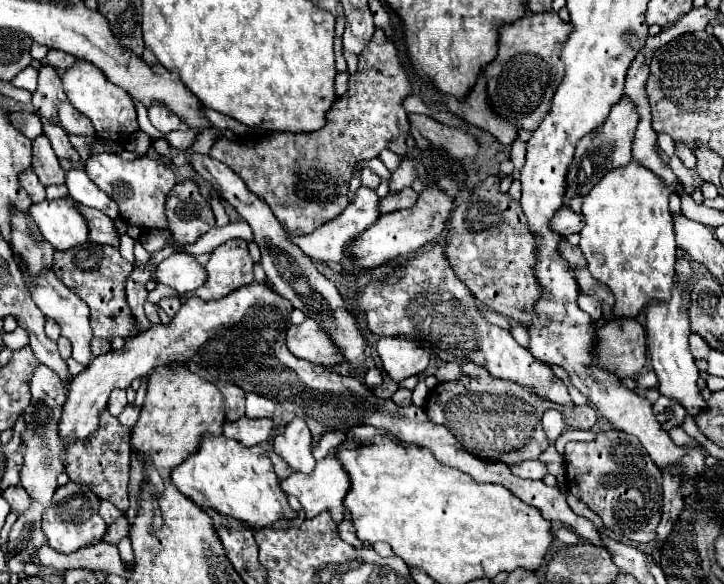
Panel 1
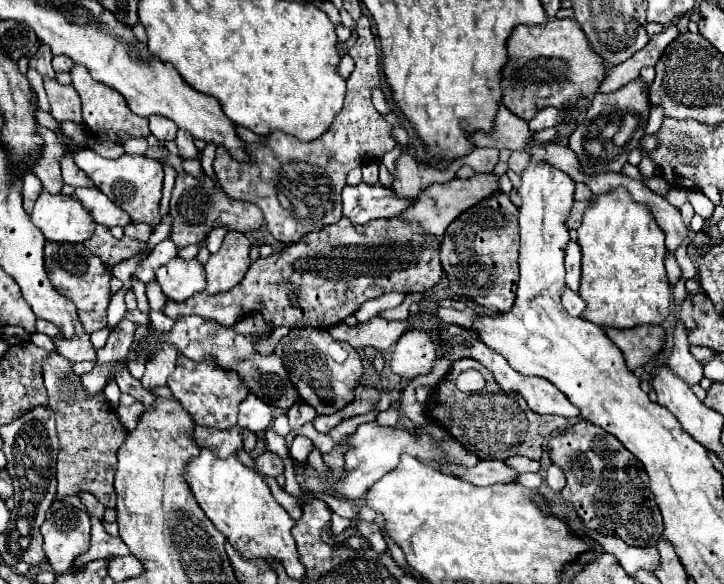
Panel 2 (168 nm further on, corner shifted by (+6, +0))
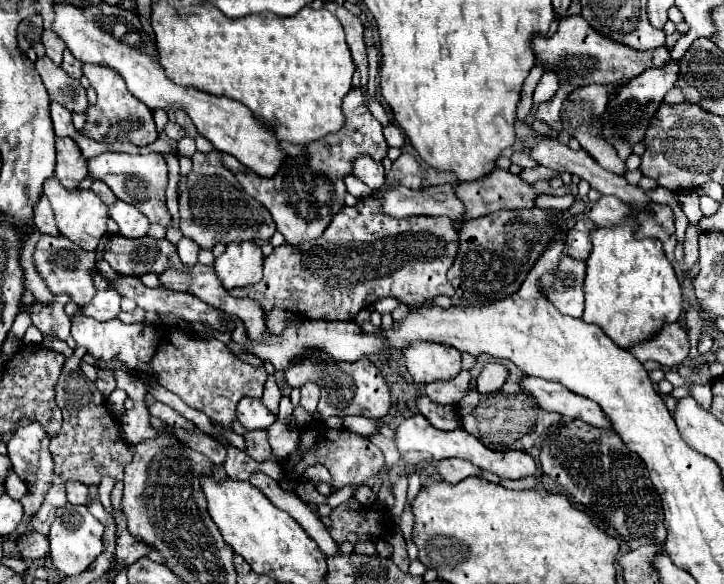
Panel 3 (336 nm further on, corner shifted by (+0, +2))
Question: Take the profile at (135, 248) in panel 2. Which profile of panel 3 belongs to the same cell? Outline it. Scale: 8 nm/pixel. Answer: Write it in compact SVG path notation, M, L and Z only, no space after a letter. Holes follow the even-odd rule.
M106 236L102 258L124 276L142 276L146 272L164 272L166 268L182 268L176 246L168 240Z

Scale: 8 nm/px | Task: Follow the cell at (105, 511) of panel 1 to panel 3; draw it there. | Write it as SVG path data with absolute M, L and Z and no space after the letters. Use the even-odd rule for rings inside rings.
M70 482L68 484L68 502L72 504L88 504L90 494L88 494L88 486L84 486L82 482Z

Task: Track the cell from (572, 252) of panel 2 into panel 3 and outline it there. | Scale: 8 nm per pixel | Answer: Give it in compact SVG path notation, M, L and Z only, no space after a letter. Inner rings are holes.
M578 220L576 226L572 230L568 230L566 234L566 254L574 260L586 260L590 256L592 250L592 242L590 242L590 230L594 228L594 224L586 224L586 220Z

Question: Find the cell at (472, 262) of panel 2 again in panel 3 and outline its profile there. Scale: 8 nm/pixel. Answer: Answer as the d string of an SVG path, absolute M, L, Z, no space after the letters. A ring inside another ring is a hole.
M498 210L488 216L472 218L460 224L460 246L456 260L448 272L448 282L454 286L456 296L470 304L492 304L512 296L528 276L538 252L550 240L550 224L546 224L546 210Z

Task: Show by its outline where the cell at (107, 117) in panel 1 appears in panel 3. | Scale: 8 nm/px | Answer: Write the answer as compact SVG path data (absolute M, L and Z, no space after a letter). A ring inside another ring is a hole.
M84 64L84 76L90 80L90 86L98 94L96 104L88 106L88 110L86 110L86 126L82 130L84 136L88 136L96 142L128 140L136 146L148 146L158 138L152 112L128 92L122 76L118 76L112 68L98 66L98 64Z

